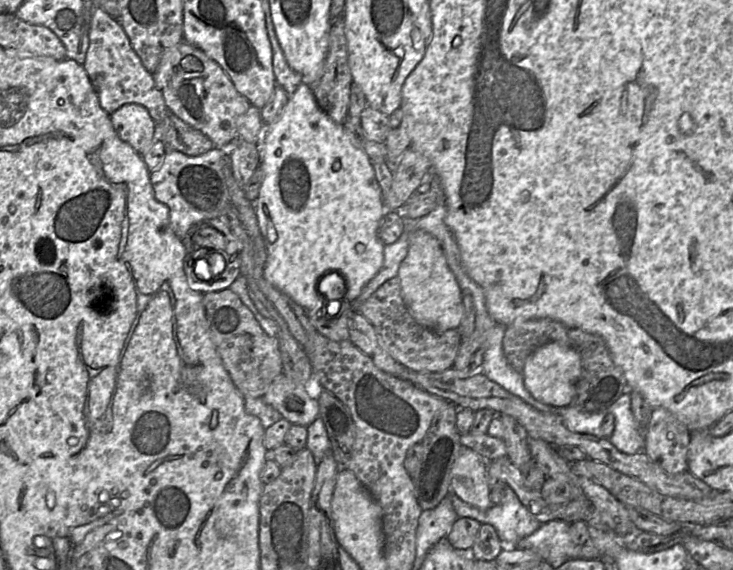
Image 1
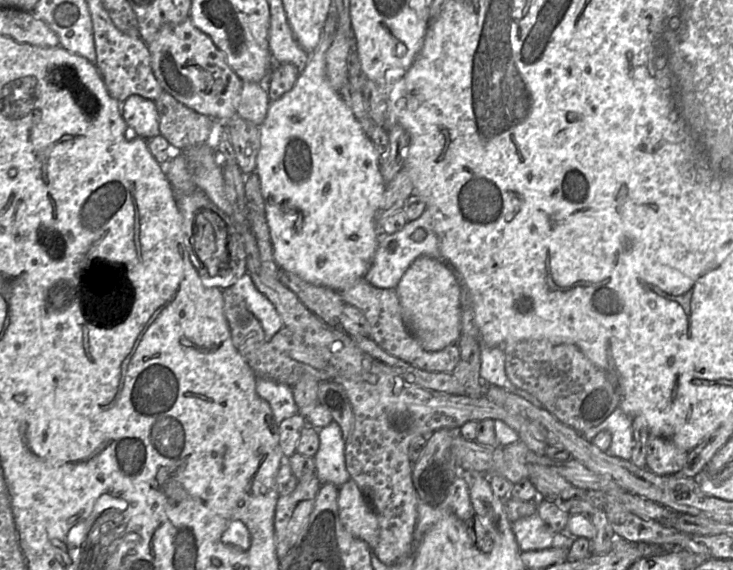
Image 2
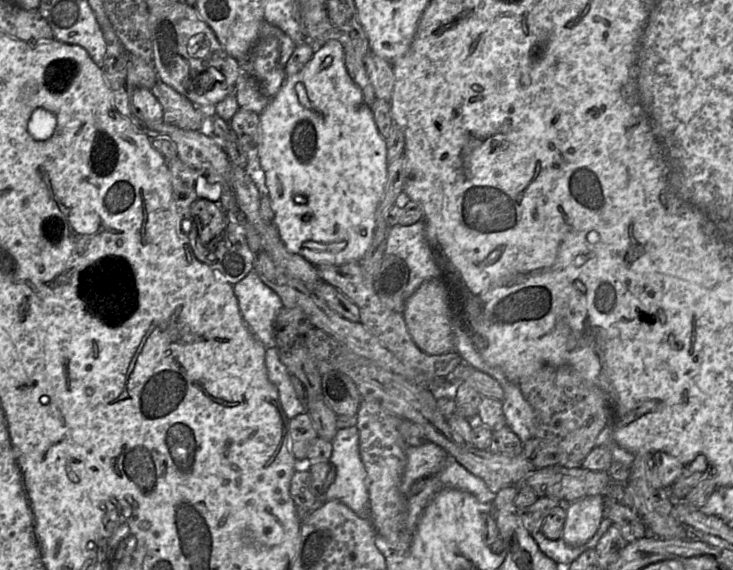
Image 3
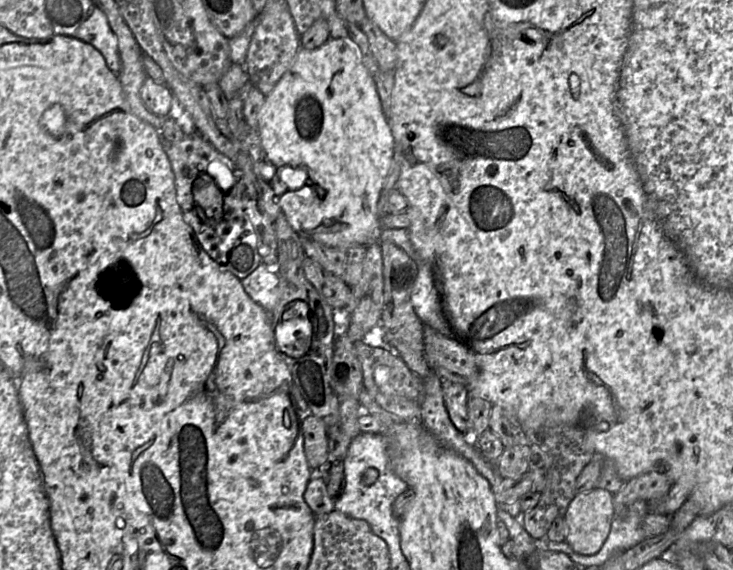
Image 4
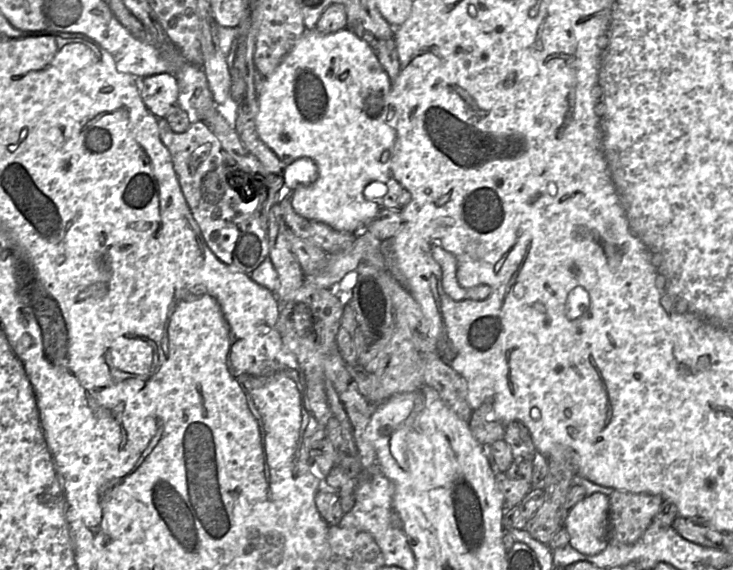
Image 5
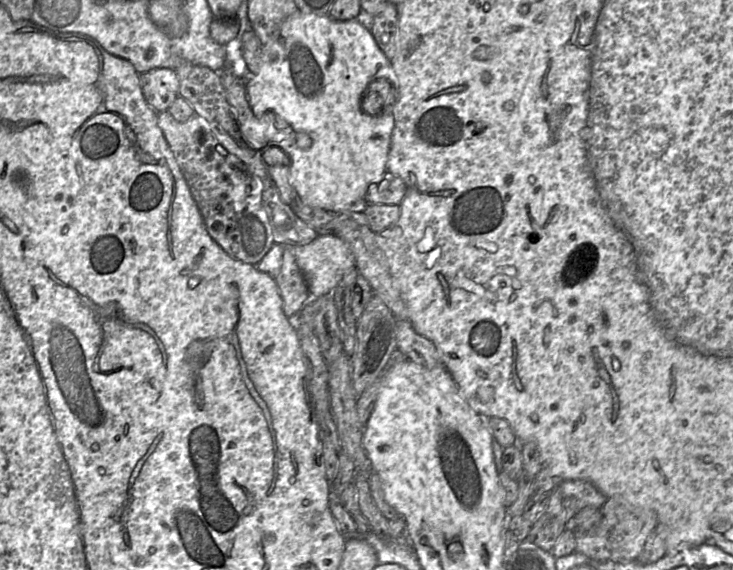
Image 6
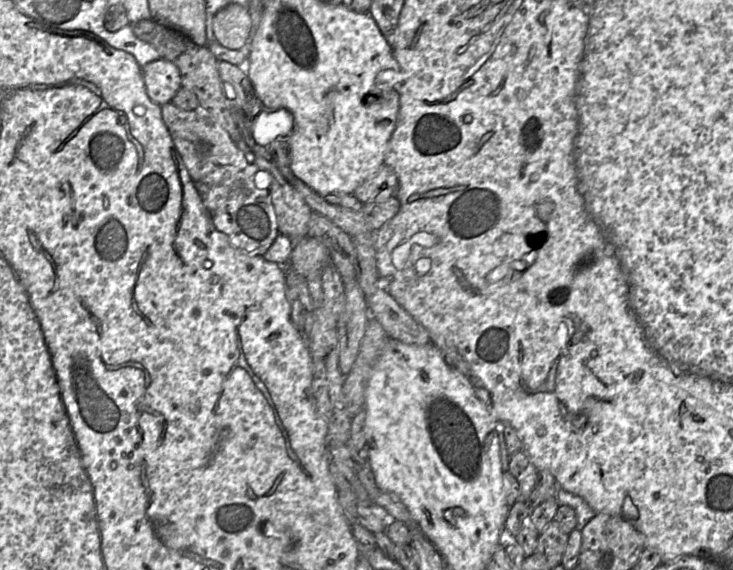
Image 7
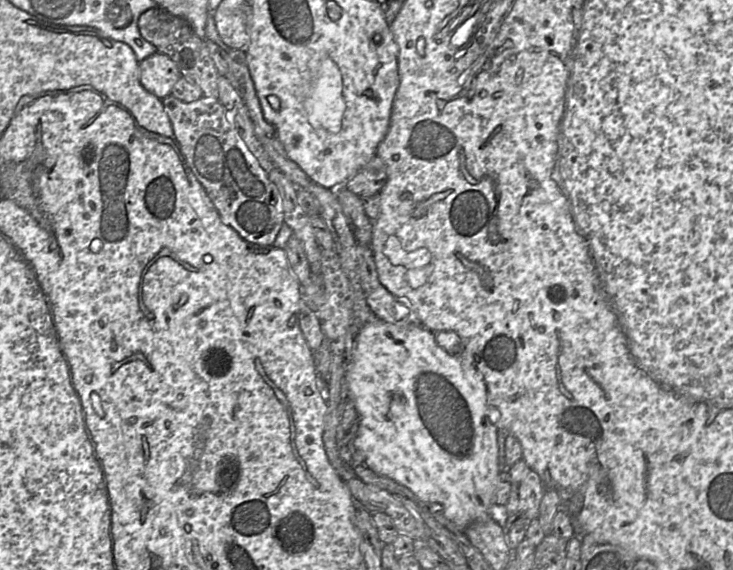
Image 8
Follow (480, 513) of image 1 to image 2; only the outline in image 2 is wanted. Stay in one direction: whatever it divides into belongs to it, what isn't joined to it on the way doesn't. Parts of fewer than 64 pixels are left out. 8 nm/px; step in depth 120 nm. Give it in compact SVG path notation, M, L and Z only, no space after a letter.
M535 513L511 523L512 531L521 551L542 550L551 547L570 549L574 538L565 533L552 531Z

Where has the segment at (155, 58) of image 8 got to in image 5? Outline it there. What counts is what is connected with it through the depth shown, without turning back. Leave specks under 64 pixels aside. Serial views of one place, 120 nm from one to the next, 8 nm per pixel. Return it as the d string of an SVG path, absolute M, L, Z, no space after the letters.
M155 74L142 79L140 92L148 110L160 119L167 115L173 105L177 104L179 84L174 74Z

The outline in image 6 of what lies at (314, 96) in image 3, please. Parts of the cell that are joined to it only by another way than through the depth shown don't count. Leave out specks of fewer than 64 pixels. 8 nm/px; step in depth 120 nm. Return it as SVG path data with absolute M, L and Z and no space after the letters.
M297 11L281 23L277 37L261 47L259 70L255 76L250 76L250 78L246 79L249 105L255 117L261 118L266 112L273 112L276 117L287 122L295 131L294 134L289 134L287 139L270 140L268 145L279 148L285 153L283 155L284 157L281 156L281 163L288 164L290 185L304 204L334 213L340 213L350 209L360 209L362 208L361 205L365 203L365 194L368 186L371 183L378 182L387 171L386 164L390 151L392 133L395 128L394 111L397 101L396 92L394 91L395 88L390 86L387 99L381 102L383 109L376 114L371 114L363 101L364 94L369 84L379 78L385 78L390 85L391 83L395 83L397 87L397 77L393 73L391 60L389 60L380 49L369 27L365 26L359 19L338 21L331 18L329 15L317 15Z

